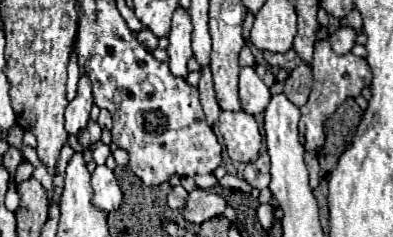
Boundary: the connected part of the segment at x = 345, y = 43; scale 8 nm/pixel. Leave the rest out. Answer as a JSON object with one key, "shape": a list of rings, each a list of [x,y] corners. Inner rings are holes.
{"shape":[[[342,27],[338,31],[334,31],[330,35],[330,47],[336,55],[346,55],[350,53],[352,45],[354,45],[354,37],[356,37],[356,31],[348,29],[348,27]]]}

